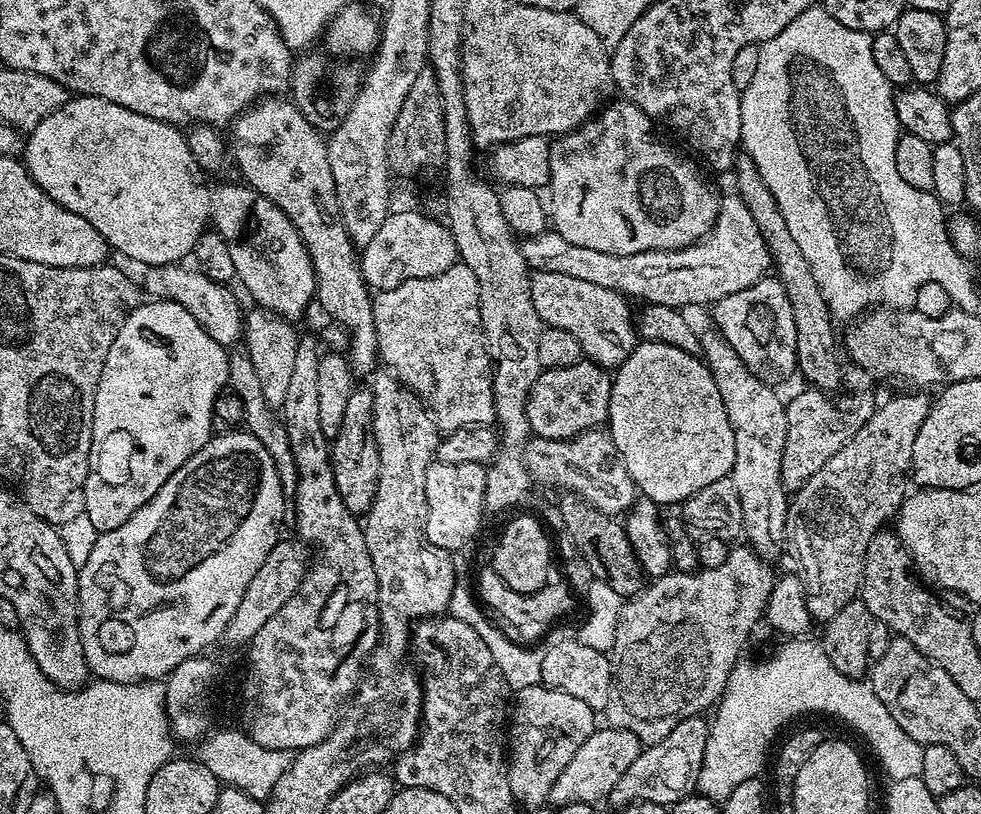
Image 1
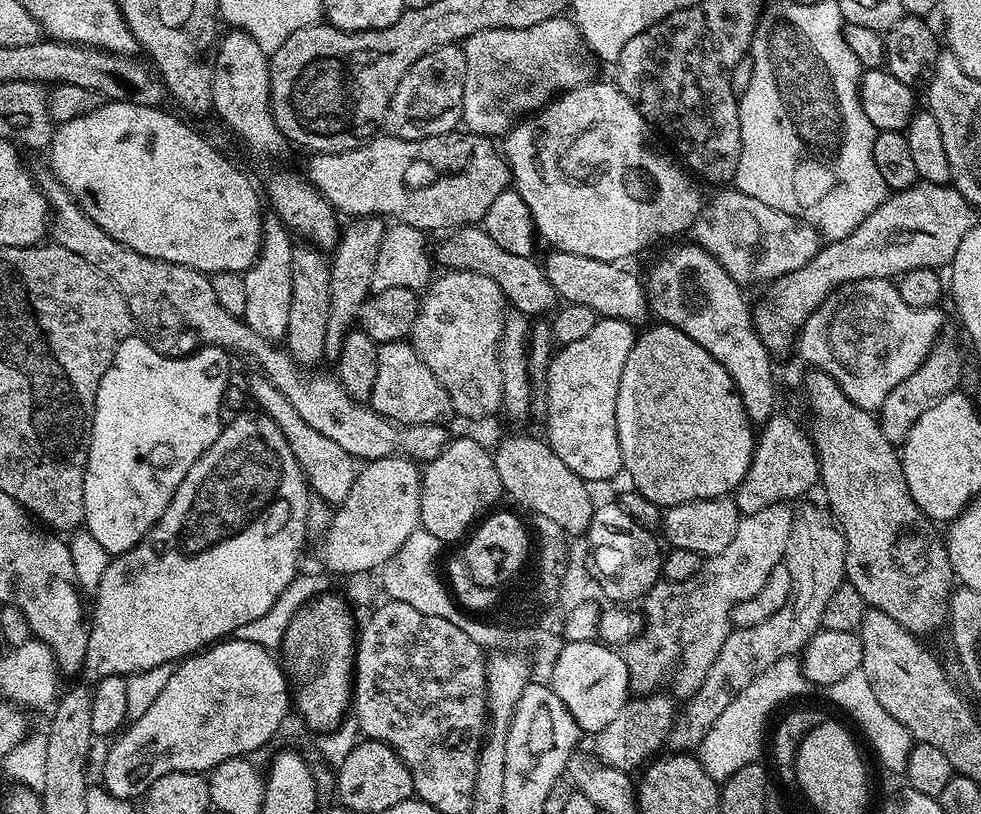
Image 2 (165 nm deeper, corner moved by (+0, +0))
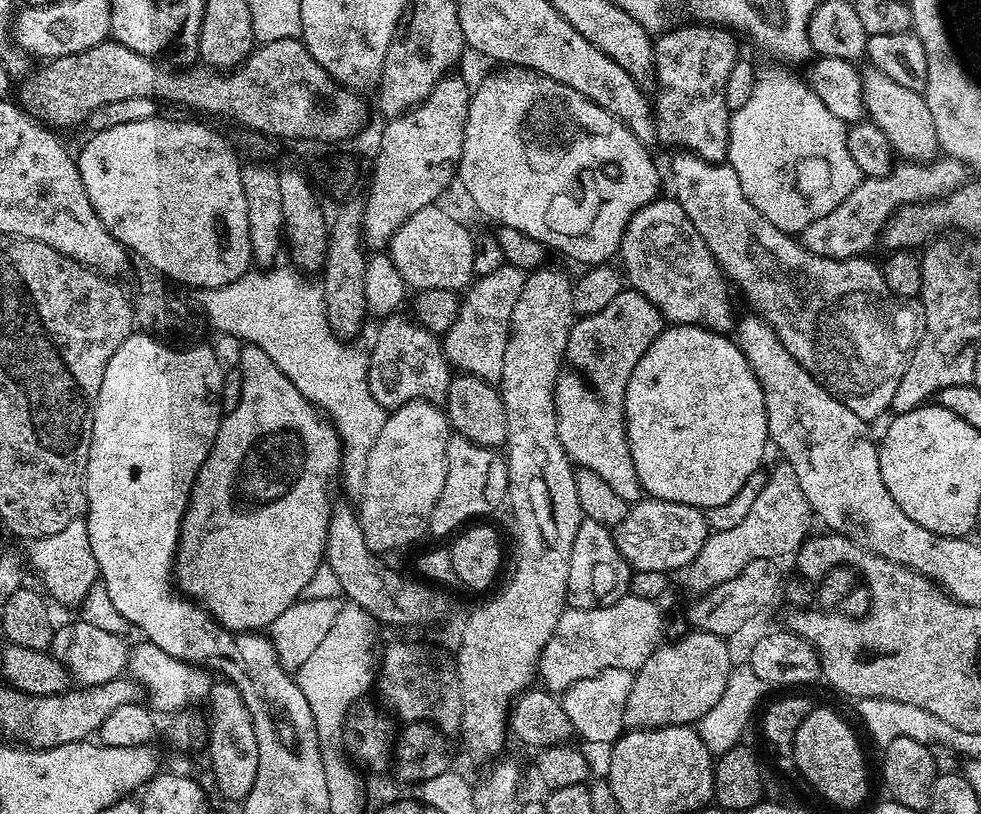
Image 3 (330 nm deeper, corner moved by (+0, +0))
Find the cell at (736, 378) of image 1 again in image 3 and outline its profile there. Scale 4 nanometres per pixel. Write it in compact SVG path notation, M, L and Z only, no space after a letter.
M674 198L664 199L650 201L630 218L618 253L623 275L631 291L642 293L669 325L696 324L712 332L731 333L734 315L724 286L726 277L698 230L685 218L682 206Z

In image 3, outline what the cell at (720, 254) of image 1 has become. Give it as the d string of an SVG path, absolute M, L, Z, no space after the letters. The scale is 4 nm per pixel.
M945 155L929 160L927 164L897 163L885 176L861 179L860 185L850 190L850 194L846 194L846 198L842 198L842 202L838 202L838 206L830 210L830 214L808 221L803 232L799 233L799 244L810 254L822 258L848 260L851 256L863 256L875 240L877 243L881 239L884 224L894 215L896 209L909 204L939 200L964 183L964 165Z

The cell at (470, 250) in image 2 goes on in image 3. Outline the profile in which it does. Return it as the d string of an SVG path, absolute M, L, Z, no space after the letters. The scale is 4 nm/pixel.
M440 206L418 210L392 235L386 255L392 259L405 285L412 290L450 288L464 290L474 277L474 236Z

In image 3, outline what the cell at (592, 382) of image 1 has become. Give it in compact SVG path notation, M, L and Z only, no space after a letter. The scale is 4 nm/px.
M631 290L622 291L618 294L618 298L614 298L614 302L609 302L602 310L598 310L598 314L581 316L573 323L570 338L566 342L564 362L560 365L560 376L556 379L556 425L558 426L558 439L562 442L564 452L573 465L586 470L594 470L594 474L598 474L598 478L602 478L602 482L606 482L606 486L610 486L610 490L614 490L614 494L618 494L618 498L622 498L630 506L641 499L642 489L638 482L638 472L634 470L634 458L630 458L630 446L628 445L626 422L624 421L626 382L630 382L630 374L634 374L634 366L638 366L638 358L642 358L642 354L646 354L646 350L650 350L650 342L654 342L654 338L658 338L658 334L664 331L665 327L664 317L642 293Z

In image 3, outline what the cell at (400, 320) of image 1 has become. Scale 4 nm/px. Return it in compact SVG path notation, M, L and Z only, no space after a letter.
M506 262L498 266L494 274L473 279L470 287L463 293L454 326L450 326L450 330L442 337L444 357L453 369L489 382L499 382L510 330L510 314L514 314L518 294L522 294L525 275L521 268Z

